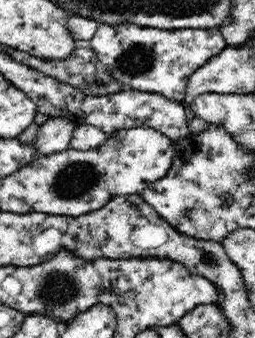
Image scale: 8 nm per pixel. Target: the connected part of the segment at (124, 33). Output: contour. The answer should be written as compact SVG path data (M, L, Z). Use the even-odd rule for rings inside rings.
M100 23L93 38L86 44L106 67L119 86L162 95L177 102L184 100L190 76L213 56L227 47L224 35L216 28L182 28L163 31L124 23Z

